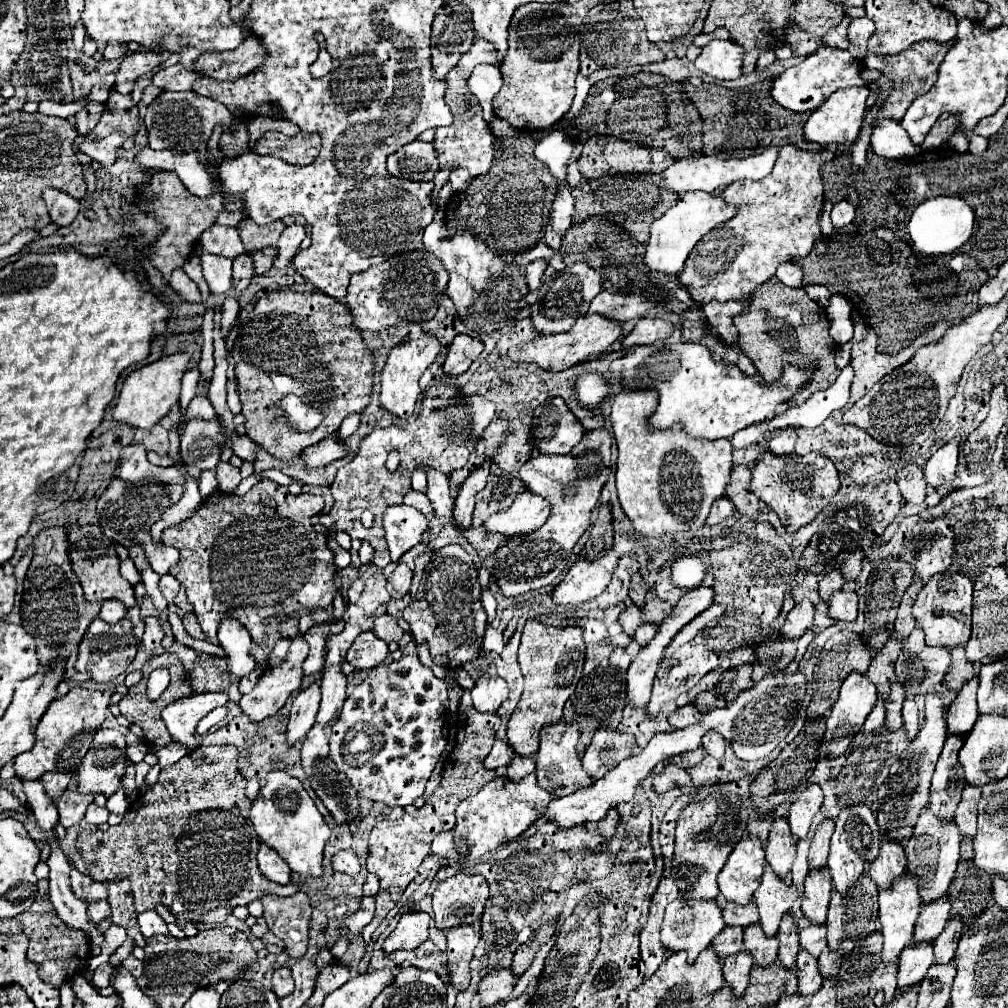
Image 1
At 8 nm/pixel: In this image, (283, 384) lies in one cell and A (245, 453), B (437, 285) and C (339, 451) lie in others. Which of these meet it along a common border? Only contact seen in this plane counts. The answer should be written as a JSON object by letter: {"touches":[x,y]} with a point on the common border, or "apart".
{"A":{"touches":[252,440]},"B":{"touches":[349,310]},"C":{"touches":[317,443]}}

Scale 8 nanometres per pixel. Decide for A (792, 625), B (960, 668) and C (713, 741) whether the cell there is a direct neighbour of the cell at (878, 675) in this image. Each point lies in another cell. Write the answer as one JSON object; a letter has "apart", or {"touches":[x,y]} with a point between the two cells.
{"A":"apart","B":"apart","C":"apart"}

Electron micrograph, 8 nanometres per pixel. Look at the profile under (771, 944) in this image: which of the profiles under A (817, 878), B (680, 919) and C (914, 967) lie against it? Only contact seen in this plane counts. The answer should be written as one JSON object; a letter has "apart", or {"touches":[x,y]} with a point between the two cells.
{"A":"apart","B":"apart","C":"apart"}

